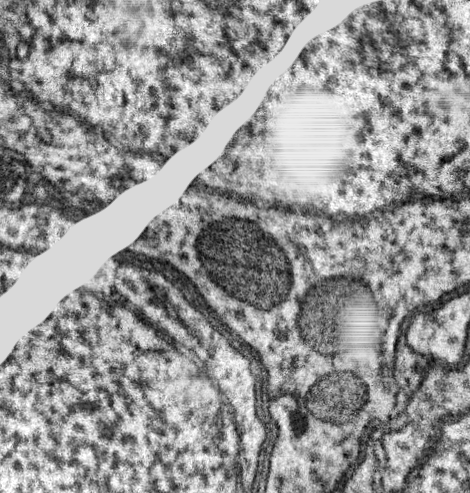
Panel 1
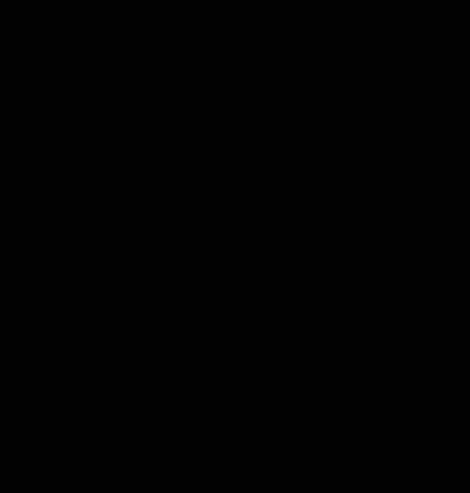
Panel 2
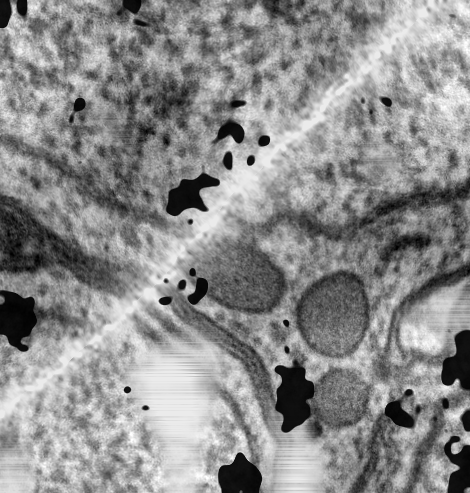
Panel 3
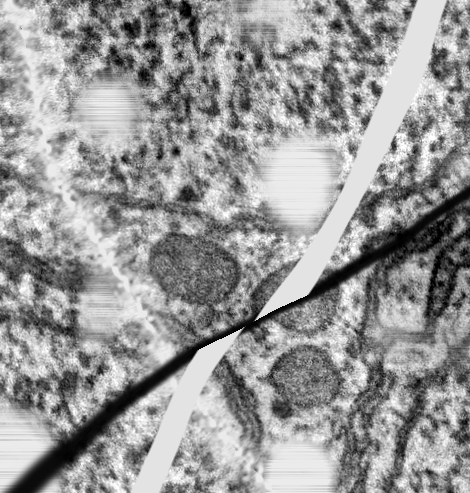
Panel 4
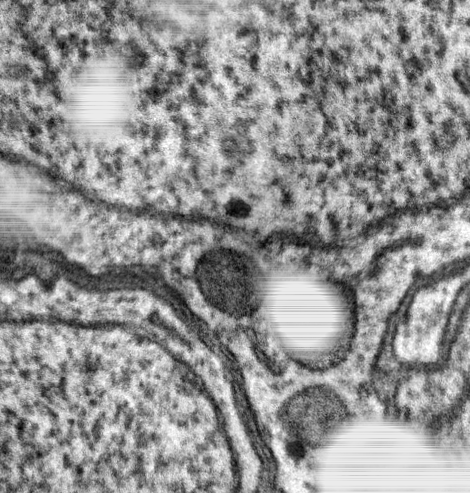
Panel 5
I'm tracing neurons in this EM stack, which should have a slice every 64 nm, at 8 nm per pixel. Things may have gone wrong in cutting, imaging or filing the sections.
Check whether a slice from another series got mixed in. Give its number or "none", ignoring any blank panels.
none

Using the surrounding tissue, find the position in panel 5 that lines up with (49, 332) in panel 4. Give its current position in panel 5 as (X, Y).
(76, 330)

